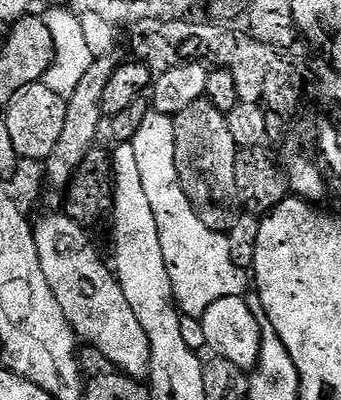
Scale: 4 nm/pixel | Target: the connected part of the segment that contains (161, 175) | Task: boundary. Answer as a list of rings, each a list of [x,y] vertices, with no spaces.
[[[153,111],[144,115],[144,123],[140,126],[140,131],[136,131],[132,144],[136,151],[136,163],[140,166],[140,179],[144,183],[144,192],[148,194],[148,203],[152,203],[152,215],[156,215],[156,227],[160,231],[160,251],[164,251],[164,263],[168,267],[168,279],[172,283],[174,304],[183,314],[201,318],[208,311],[208,307],[212,307],[212,303],[229,297],[242,297],[246,285],[248,289],[247,270],[236,267],[236,263],[232,261],[232,251],[228,247],[226,234],[204,227],[188,195],[184,195],[184,187],[176,171],[174,117],[168,113]]]

